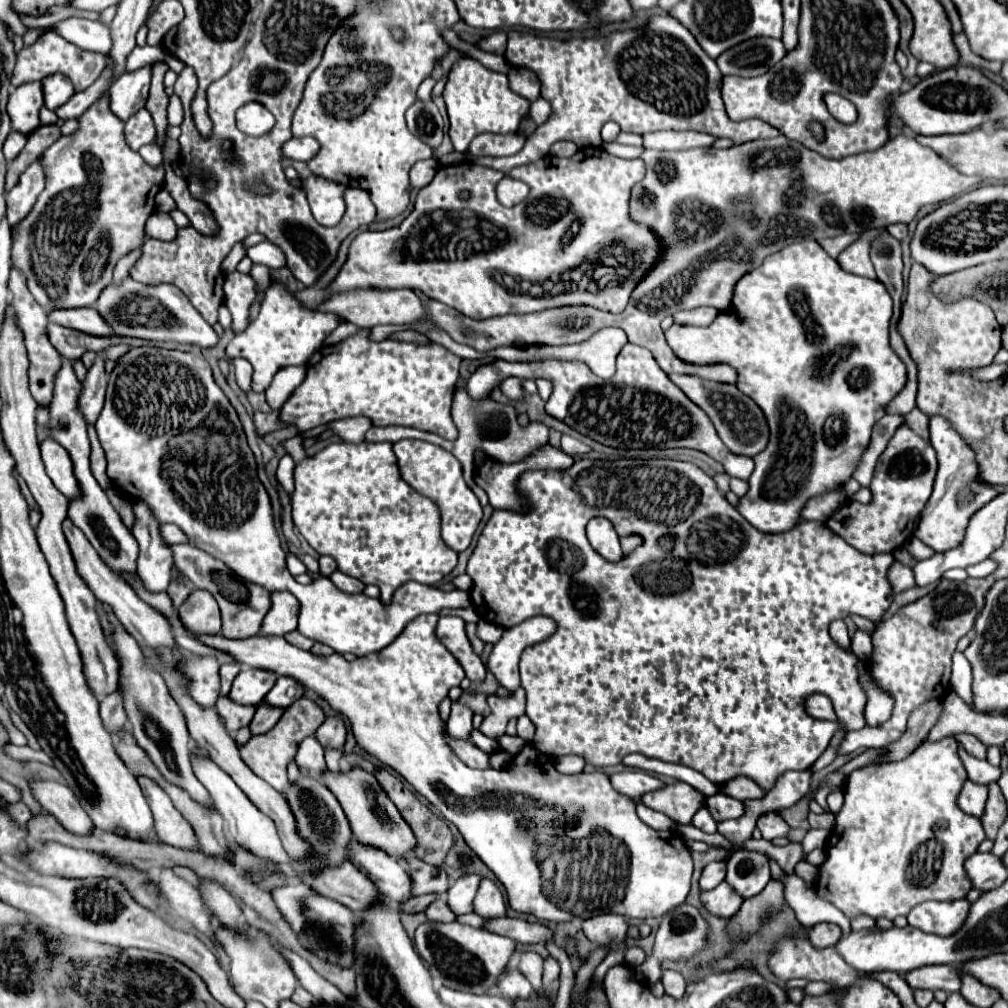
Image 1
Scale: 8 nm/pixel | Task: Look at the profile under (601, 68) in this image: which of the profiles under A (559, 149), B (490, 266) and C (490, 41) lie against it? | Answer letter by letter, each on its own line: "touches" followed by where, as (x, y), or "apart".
A: touches (563, 140)
B: touches (485, 166)
C: touches (506, 42)

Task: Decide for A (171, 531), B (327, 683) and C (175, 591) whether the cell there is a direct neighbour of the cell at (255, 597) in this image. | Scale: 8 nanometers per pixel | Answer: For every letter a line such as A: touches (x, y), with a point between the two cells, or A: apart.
A: touches (178, 543)
B: touches (237, 639)
C: touches (188, 583)

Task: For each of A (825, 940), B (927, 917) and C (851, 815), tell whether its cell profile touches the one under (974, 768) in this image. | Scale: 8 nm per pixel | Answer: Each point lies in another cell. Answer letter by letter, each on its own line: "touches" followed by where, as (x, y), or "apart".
A: apart
B: apart
C: touches (961, 761)

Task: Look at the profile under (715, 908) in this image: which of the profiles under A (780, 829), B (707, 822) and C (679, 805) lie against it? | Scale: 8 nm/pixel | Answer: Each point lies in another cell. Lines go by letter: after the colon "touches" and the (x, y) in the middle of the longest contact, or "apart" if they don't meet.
A: apart
B: apart
C: apart

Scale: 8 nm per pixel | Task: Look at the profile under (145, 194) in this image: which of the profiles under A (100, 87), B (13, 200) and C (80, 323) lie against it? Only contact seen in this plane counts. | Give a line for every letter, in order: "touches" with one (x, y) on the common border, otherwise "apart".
A: touches (92, 103)
B: touches (36, 197)
C: touches (70, 308)

